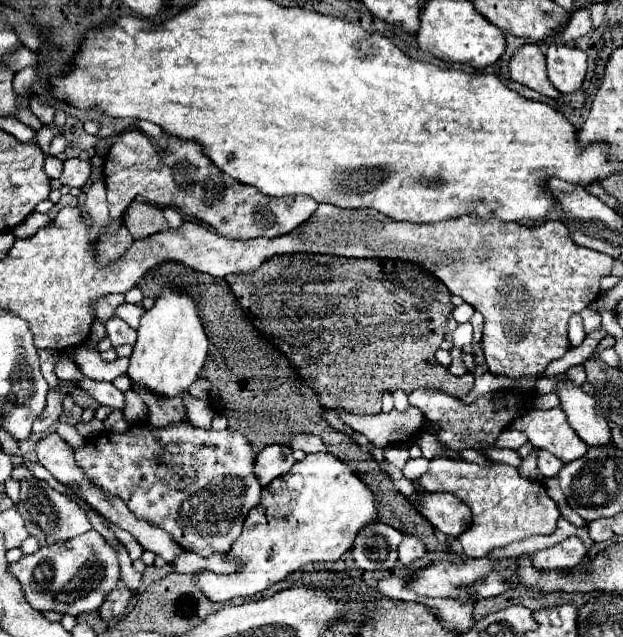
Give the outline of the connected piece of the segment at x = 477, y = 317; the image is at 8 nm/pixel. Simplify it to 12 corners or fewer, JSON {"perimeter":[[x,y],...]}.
{"perimeter":[[478,311],[470,319],[474,327],[472,345],[482,341],[484,319]]}

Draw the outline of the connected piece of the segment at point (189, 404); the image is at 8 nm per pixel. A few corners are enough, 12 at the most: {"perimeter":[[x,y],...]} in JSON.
{"perimeter":[[180,395],[194,427],[212,427],[214,409],[208,401]]}

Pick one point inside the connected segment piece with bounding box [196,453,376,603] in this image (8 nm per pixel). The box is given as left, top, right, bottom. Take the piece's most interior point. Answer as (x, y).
(309, 515)

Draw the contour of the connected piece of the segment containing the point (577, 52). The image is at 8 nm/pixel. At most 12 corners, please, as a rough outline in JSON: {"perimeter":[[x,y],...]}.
{"perimeter":[[552,43],[546,49],[548,77],[560,93],[580,89],[586,53]]}

